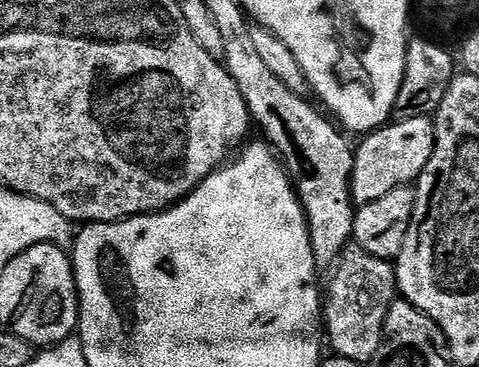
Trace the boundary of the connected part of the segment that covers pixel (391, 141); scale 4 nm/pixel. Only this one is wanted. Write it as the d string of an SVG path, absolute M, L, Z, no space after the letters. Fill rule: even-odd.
M431 117L412 118L393 121L375 132L363 137L362 144L355 149L354 170L351 172L351 194L353 203L356 205L369 204L377 201L390 190L405 187L413 183L426 168L426 163L433 157L434 142L436 141L435 121Z

